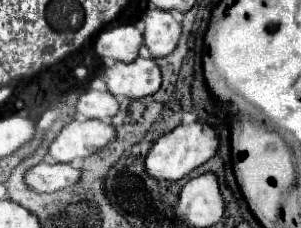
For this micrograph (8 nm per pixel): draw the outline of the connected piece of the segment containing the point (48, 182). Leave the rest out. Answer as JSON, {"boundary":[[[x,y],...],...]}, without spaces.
{"boundary":[[[40,162],[24,174],[24,184],[30,190],[38,190],[44,194],[44,192],[56,192],[62,188],[70,188],[78,182],[78,178],[80,178],[80,170],[74,168],[72,164]]]}

